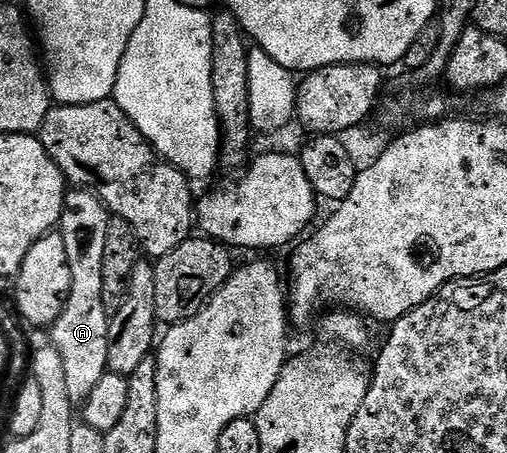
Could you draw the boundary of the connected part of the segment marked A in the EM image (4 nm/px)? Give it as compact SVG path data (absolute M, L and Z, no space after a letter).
M73 187L66 192L63 203L63 215L59 232L67 247L67 263L71 263L71 291L65 300L63 311L59 319L51 326L53 338L51 344L59 351L63 359L63 375L67 379L67 395L75 407L85 404L87 395L99 384L99 379L109 372L109 360L107 351L109 350L109 322L111 315L103 307L103 250L107 243L107 227L111 214L97 194L80 187Z

